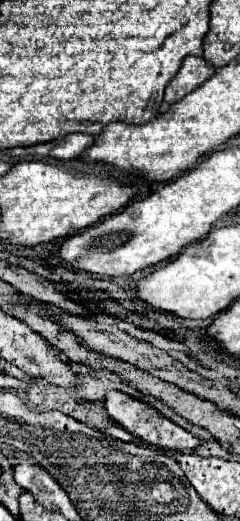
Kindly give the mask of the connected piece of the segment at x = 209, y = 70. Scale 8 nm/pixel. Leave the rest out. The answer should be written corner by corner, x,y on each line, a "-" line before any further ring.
186,56
182,60
182,66
180,66
178,74
166,86
164,104
174,104
174,102
182,100
186,94
190,94
192,90
202,86
202,82
206,82
212,74
214,74
214,68
208,66
204,62
204,58

